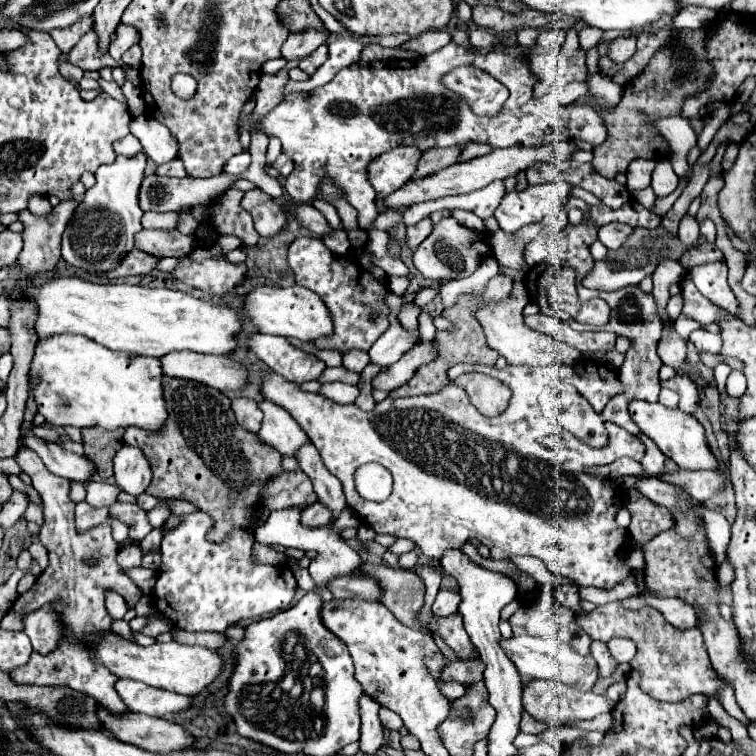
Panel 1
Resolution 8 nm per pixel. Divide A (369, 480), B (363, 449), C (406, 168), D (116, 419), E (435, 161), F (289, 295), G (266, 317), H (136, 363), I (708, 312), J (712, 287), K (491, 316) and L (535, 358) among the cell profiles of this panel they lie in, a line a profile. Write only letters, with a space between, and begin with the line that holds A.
A
B
C
D H
E
F G
I
J
K L

